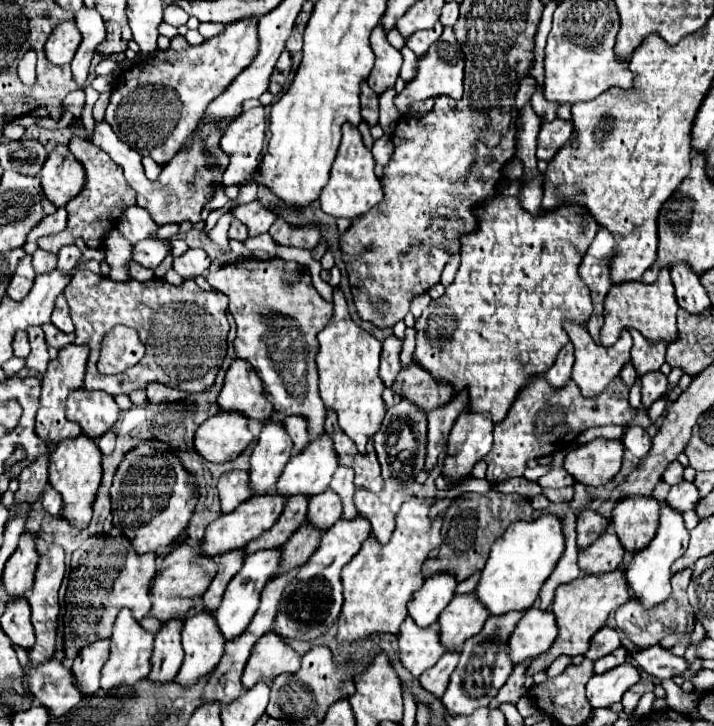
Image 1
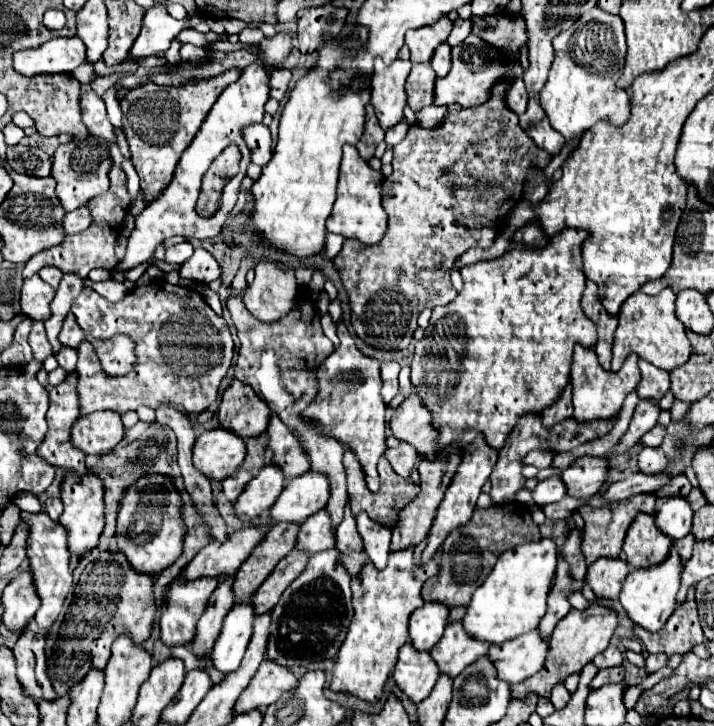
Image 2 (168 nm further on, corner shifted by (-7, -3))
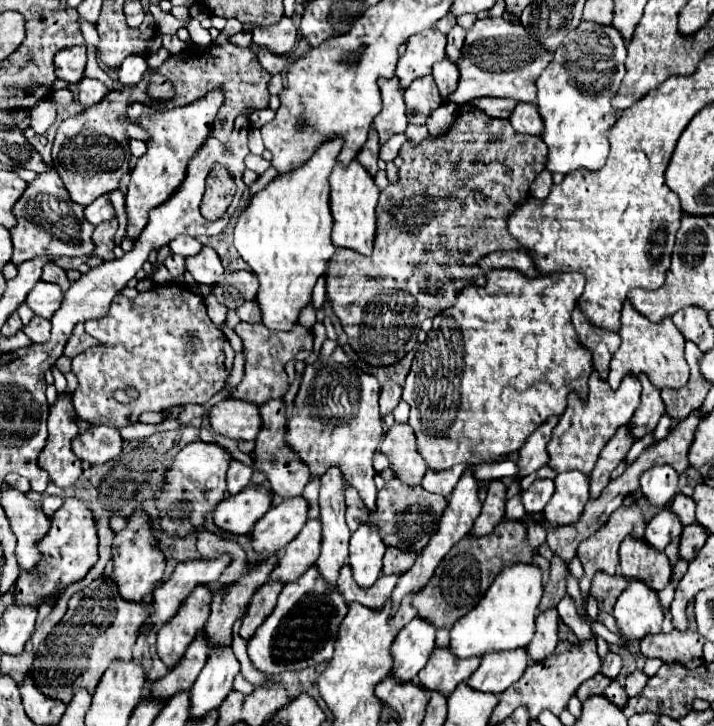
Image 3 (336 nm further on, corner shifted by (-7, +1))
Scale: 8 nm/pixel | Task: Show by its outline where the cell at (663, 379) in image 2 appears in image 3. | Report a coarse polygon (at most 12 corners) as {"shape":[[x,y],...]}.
{"shape":[[646,373],[634,413],[638,439],[652,433],[666,409],[658,387]]}

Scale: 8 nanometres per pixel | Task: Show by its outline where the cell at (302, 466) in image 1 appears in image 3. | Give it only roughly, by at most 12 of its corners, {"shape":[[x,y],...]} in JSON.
{"shape":[[304,497],[282,499],[252,529],[252,547],[270,557],[308,521]]}

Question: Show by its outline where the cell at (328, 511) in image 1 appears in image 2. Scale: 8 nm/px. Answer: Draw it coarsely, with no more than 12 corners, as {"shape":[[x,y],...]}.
{"shape":[[314,513],[300,525],[296,549],[318,553],[334,547],[330,515]]}

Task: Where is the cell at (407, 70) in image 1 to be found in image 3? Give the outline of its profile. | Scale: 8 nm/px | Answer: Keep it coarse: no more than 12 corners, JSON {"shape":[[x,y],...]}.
{"shape":[[432,75],[404,91],[408,121],[422,125],[440,107]]}

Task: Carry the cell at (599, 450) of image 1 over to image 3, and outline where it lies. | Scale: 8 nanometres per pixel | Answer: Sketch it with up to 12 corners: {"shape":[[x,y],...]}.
{"shape":[[558,473],[544,525],[578,521],[590,499],[590,477]]}

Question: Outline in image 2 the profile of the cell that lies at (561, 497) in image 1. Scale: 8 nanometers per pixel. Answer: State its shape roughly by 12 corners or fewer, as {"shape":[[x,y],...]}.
{"shape":[[652,493],[602,509],[584,505],[582,555],[620,557],[638,513],[654,513]]}

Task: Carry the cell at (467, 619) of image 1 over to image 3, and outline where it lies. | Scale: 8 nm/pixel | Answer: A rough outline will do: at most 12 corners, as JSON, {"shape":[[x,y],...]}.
{"shape":[[436,647],[418,681],[448,697],[478,669],[480,657],[460,659]]}

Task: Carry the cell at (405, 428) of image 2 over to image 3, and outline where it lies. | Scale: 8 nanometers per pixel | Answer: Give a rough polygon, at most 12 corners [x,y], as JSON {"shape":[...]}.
{"shape":[[394,423],[380,449],[394,473],[418,485],[428,469],[408,423]]}

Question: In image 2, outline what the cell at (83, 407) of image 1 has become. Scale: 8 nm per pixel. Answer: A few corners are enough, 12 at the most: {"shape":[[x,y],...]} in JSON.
{"shape":[[114,411],[80,417],[72,445],[82,453],[110,453],[124,437]]}

